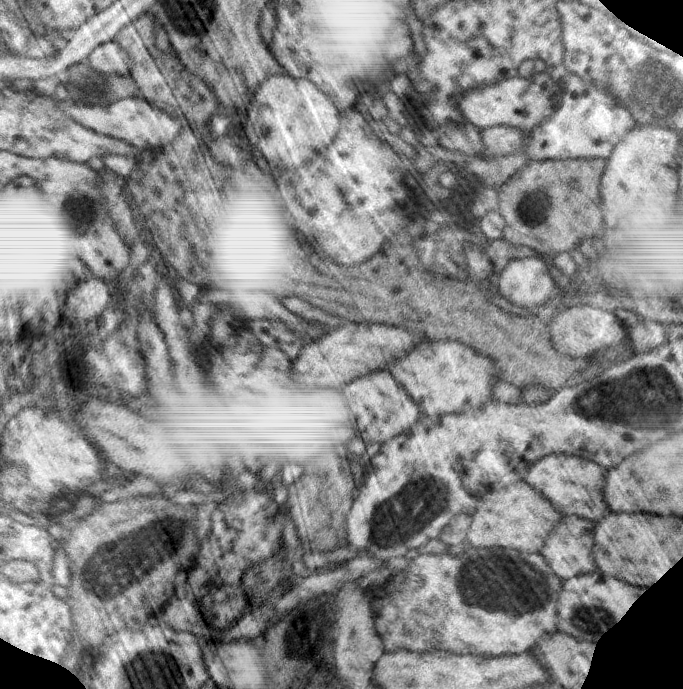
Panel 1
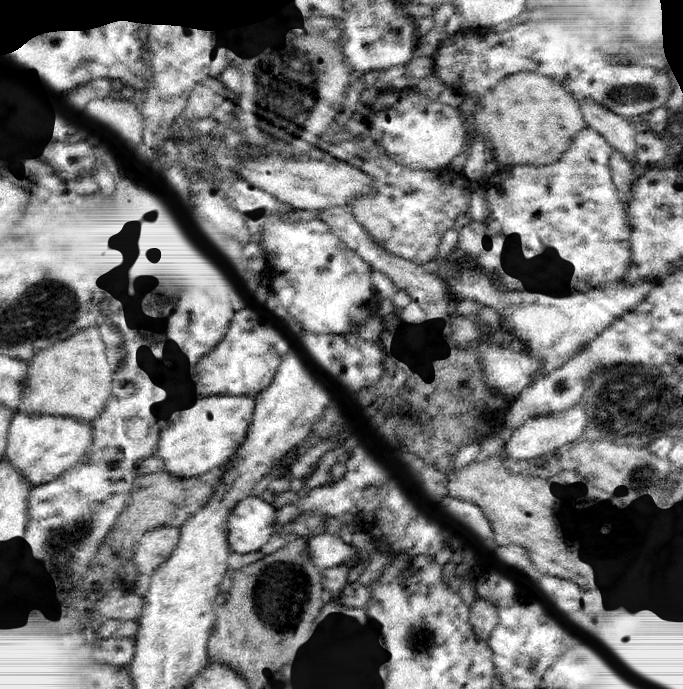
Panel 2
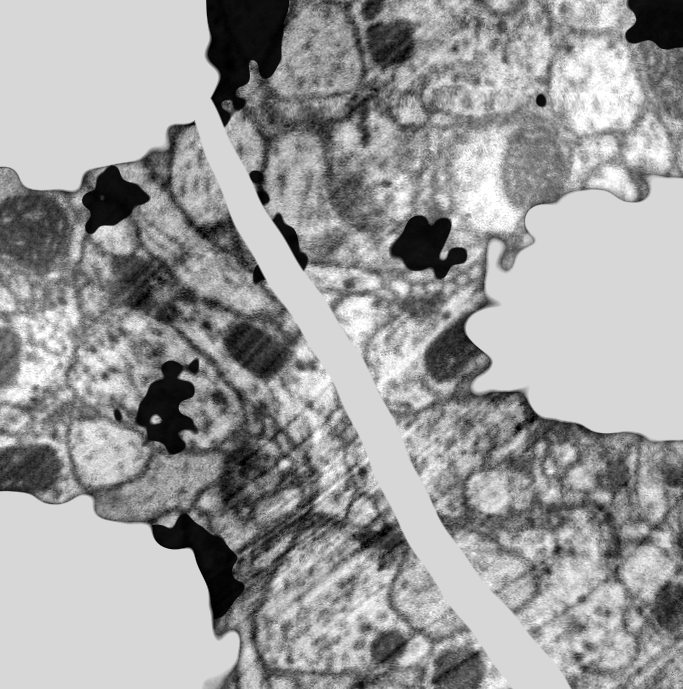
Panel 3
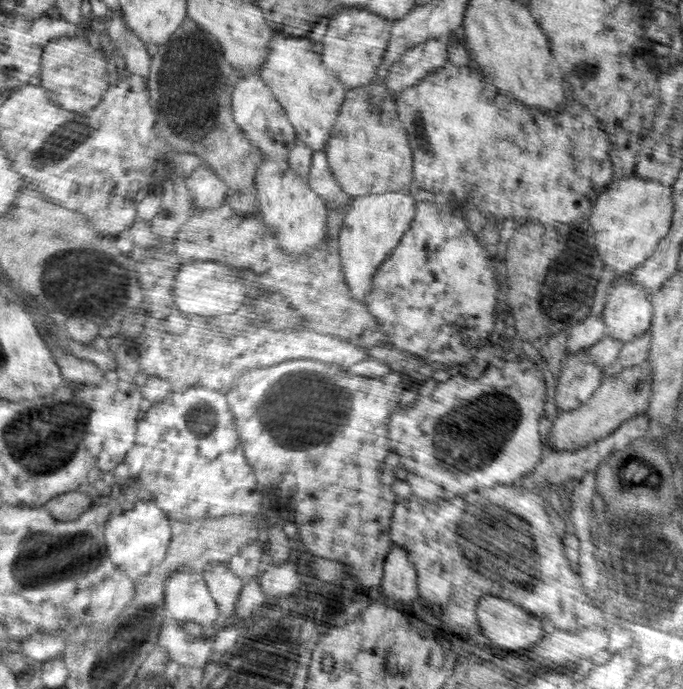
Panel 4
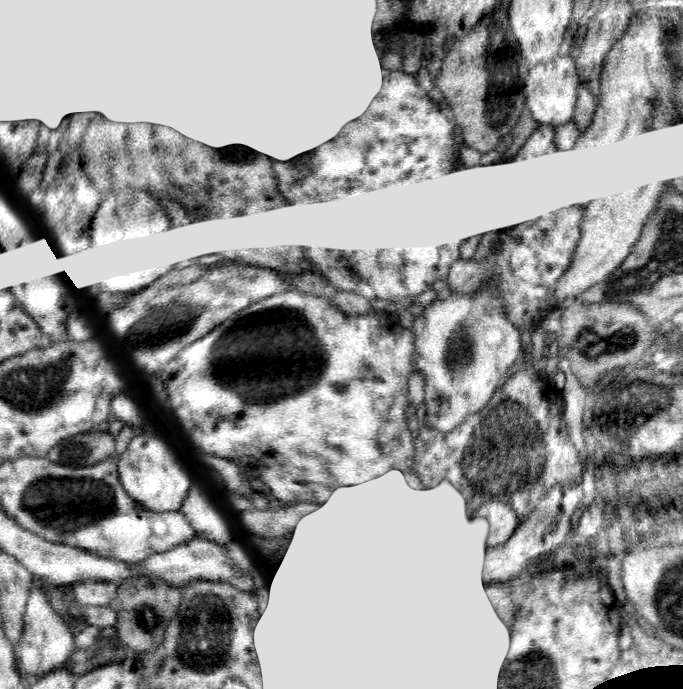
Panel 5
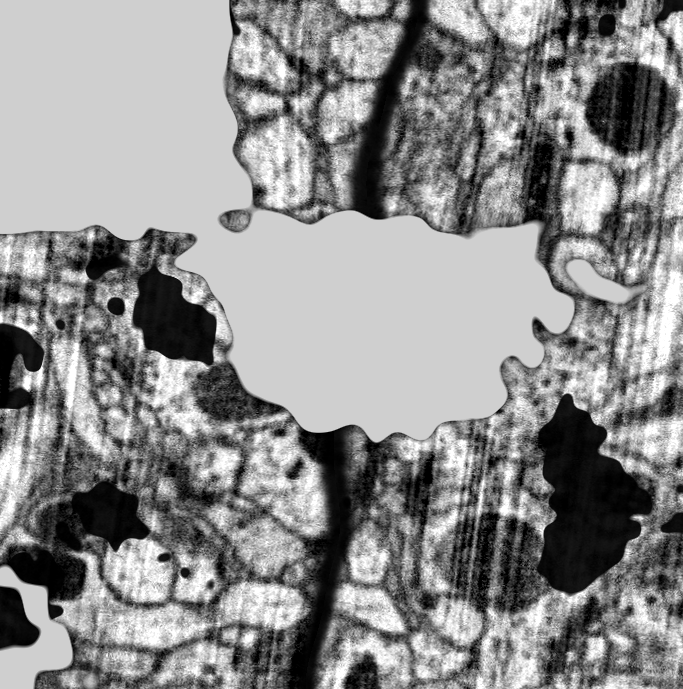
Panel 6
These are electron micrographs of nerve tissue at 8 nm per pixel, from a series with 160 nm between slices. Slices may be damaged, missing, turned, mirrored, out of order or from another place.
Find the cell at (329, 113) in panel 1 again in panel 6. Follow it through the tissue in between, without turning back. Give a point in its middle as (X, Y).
(137, 566)

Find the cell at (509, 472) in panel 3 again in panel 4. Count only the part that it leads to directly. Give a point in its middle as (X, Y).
(506, 625)

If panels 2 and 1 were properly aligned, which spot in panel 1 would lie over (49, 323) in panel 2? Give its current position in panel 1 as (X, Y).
(499, 563)

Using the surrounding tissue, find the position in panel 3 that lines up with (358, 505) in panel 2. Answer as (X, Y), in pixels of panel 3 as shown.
(110, 320)

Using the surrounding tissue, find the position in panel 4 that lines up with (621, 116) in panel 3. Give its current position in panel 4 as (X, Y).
(666, 255)

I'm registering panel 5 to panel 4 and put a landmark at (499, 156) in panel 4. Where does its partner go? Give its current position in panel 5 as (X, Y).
(419, 11)

